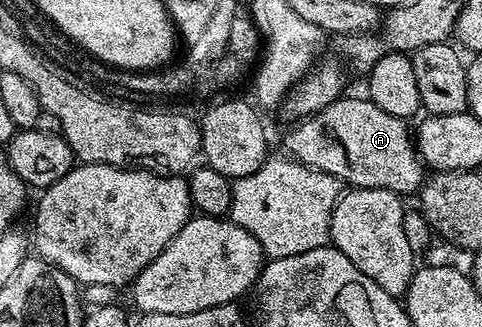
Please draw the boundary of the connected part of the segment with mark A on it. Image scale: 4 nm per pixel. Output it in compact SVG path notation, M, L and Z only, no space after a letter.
M343 95L315 116L299 119L295 124L298 125L286 136L285 151L290 159L299 160L301 164L307 164L309 168L315 168L324 174L332 174L351 189L379 188L407 194L406 192L417 193L424 183L422 157L418 154L411 129L410 132L406 129L407 121L401 120L399 116L384 114L384 110L380 110L380 106L373 104L369 98L362 97L361 100L358 96Z

